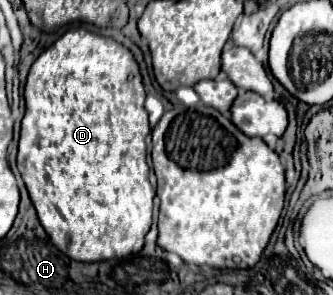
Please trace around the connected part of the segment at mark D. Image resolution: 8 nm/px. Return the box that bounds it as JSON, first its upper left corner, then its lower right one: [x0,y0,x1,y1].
[18,28,156,262]

